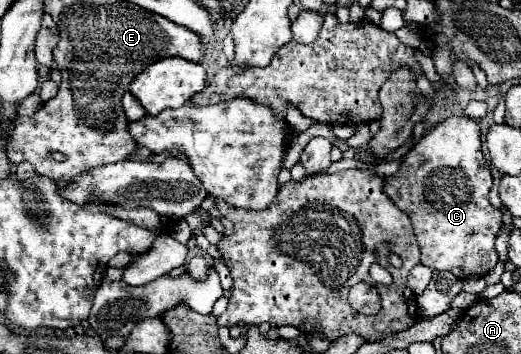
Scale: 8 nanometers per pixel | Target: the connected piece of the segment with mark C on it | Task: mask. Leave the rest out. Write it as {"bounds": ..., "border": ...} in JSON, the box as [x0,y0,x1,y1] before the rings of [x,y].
{"bounds":[383,116,503,280],"border":[[[465,116],[447,118],[445,122],[433,126],[403,158],[399,172],[385,178],[383,182],[383,192],[393,200],[397,208],[407,212],[407,216],[413,222],[413,230],[421,250],[421,264],[429,266],[435,272],[447,270],[461,280],[471,276],[481,278],[495,266],[497,262],[495,236],[503,222],[501,210],[489,204],[489,190],[493,186],[493,176],[481,152],[479,134],[481,134],[479,124],[475,120]]]}

